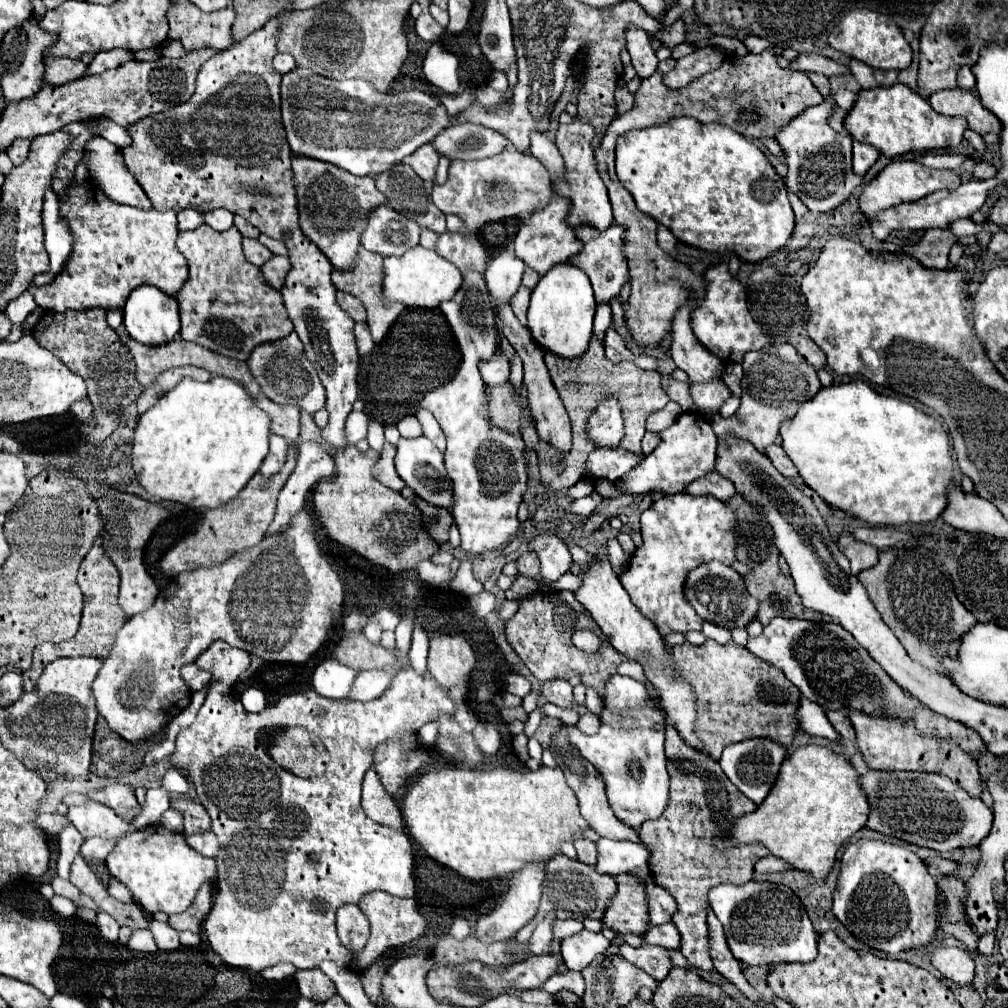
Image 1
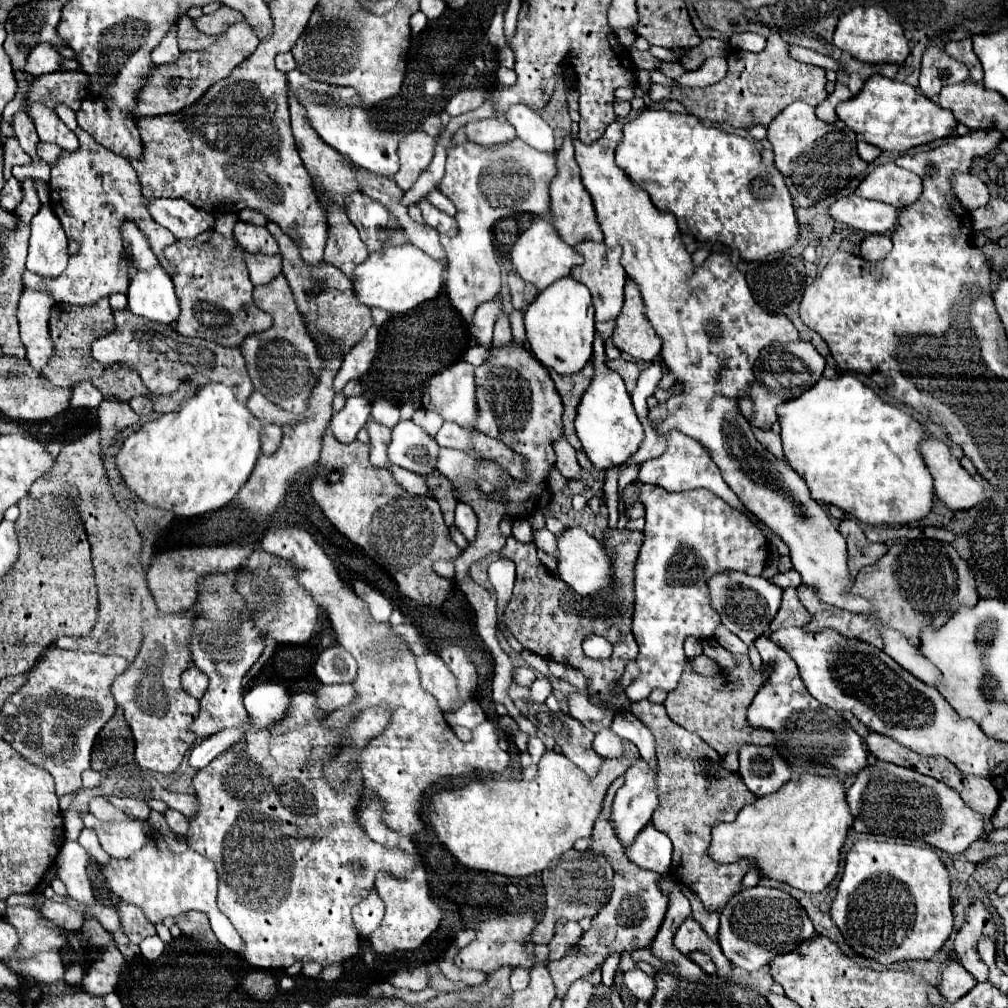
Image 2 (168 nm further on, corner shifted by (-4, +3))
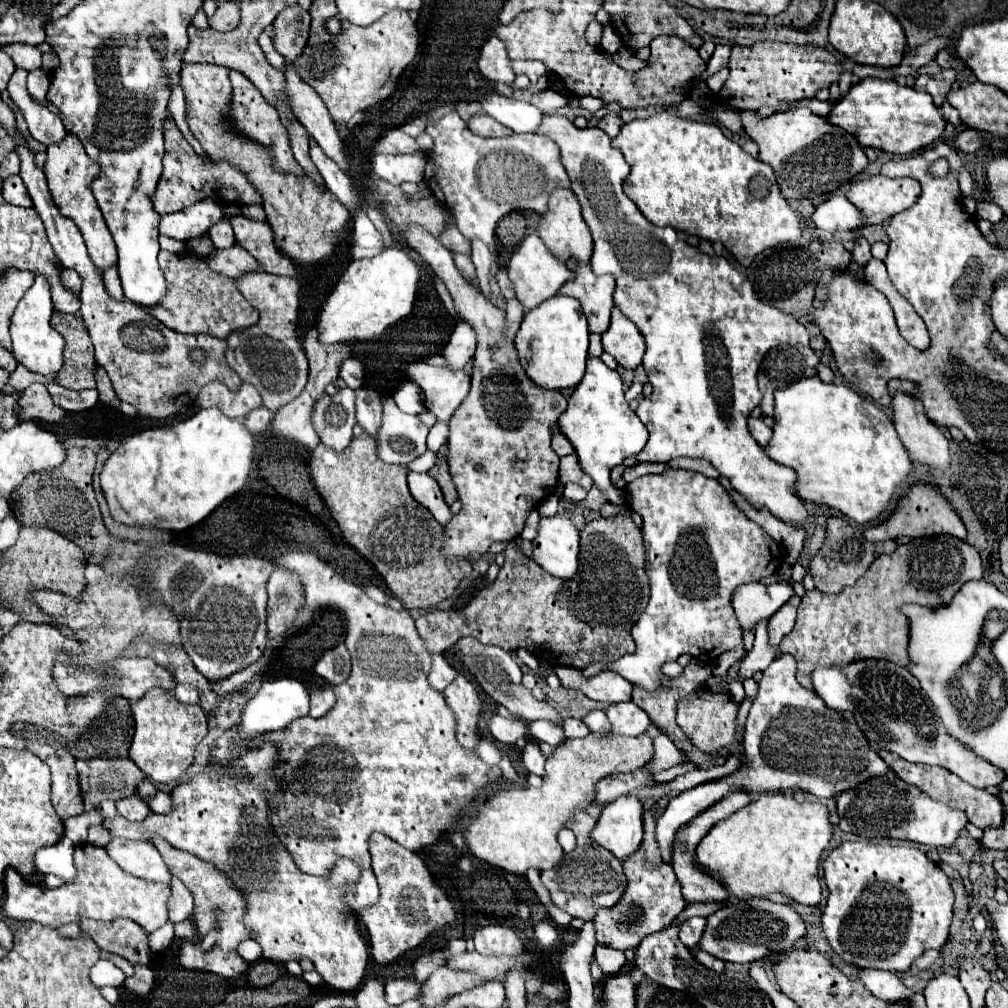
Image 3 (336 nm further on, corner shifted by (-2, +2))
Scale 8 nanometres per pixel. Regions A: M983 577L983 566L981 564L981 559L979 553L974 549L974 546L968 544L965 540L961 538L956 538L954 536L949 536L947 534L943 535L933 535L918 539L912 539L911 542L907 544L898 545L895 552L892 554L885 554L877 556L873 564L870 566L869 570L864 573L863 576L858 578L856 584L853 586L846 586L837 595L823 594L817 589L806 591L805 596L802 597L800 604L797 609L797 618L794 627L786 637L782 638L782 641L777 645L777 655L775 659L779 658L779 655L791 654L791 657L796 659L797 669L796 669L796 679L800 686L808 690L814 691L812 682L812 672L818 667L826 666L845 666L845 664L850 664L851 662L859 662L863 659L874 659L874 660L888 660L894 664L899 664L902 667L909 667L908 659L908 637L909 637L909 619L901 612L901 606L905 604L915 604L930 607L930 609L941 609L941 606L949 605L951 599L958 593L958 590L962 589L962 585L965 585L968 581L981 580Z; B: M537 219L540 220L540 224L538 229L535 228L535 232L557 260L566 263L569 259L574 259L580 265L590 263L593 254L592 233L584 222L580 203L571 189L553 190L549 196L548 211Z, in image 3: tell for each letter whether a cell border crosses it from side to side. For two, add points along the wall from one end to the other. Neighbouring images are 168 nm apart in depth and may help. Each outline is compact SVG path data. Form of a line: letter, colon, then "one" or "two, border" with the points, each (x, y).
A: one
B: one

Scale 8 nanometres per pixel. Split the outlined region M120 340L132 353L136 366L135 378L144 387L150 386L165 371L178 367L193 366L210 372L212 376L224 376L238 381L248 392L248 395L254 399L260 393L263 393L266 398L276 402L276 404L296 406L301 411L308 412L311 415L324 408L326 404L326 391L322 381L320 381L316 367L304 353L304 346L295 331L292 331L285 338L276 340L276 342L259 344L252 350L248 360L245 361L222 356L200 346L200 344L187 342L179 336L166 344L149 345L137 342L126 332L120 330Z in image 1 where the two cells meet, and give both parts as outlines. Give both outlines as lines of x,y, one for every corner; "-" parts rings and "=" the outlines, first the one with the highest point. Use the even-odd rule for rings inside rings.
120,330
120,340
123,342
124,346
127,346
128,351
132,353
136,366
135,378
144,387
150,386
156,381
156,378
165,371
178,367
193,366
210,372
210,375
212,376
224,376
226,378
231,378
231,380
238,381
238,383
242,384
243,388
248,392
248,395
250,395
251,398
255,399
261,393
260,386
256,380
253,379
245,361
222,356
217,354
217,352
212,352
212,350
200,346
200,344
196,344
195,342
187,342
187,340
177,336
175,340
167,342
166,344
142,344
137,342
137,340
134,340
131,336
128,336
126,332
122,332
122,330
=
295,331
276,342
259,344
245,362
253,379
259,384
261,393
272,402
296,406
311,415
325,407
326,391
316,367
308,360
304,346

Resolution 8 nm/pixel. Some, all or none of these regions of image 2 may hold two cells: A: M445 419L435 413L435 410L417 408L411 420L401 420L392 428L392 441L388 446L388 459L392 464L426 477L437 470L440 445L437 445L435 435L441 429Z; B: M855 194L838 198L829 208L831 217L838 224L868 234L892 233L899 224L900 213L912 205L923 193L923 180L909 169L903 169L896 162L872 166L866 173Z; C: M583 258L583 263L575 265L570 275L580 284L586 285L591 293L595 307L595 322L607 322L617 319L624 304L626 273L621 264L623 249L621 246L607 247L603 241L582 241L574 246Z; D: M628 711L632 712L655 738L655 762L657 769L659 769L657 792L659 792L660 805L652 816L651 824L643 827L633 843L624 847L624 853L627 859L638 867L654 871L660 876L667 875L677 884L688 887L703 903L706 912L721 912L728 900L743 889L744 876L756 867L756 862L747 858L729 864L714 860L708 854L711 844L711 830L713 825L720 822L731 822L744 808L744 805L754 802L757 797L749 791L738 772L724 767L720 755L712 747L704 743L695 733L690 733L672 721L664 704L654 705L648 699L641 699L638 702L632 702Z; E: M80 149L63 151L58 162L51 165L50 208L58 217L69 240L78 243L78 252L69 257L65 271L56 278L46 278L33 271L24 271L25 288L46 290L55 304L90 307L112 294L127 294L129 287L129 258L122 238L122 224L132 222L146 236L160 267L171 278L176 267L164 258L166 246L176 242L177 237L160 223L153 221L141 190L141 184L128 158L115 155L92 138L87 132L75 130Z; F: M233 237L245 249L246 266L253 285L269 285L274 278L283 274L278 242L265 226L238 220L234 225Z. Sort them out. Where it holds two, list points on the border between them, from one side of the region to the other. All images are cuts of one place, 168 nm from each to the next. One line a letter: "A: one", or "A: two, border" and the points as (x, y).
A: two, border (410, 420), (422, 427), (434, 437)
B: two, border (855, 194), (864, 198), (882, 200), (896, 206), (905, 207)
C: one
D: two, border (650, 824), (663, 832), (671, 842), (672, 851), (667, 874)
E: one
F: two, border (245, 252), (262, 253), (278, 254)

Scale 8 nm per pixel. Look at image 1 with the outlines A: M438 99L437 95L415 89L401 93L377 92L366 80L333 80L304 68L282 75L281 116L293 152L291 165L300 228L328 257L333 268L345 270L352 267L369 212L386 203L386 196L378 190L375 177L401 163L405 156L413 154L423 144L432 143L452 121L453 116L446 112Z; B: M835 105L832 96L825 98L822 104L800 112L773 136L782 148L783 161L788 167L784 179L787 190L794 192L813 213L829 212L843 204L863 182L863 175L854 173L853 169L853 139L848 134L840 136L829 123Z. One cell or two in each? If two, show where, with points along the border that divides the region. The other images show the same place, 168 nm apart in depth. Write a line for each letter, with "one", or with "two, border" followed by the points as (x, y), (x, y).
A: two, border (293, 153), (333, 163), (356, 175), (367, 174), (374, 177)
B: one

